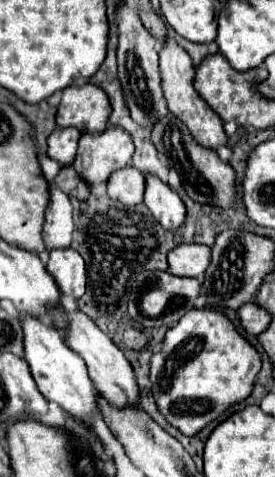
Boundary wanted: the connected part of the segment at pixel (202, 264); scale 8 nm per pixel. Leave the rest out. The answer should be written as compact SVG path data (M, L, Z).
M179 244L167 254L169 272L173 276L187 276L187 278L201 278L207 270L211 258L211 248L201 244Z

